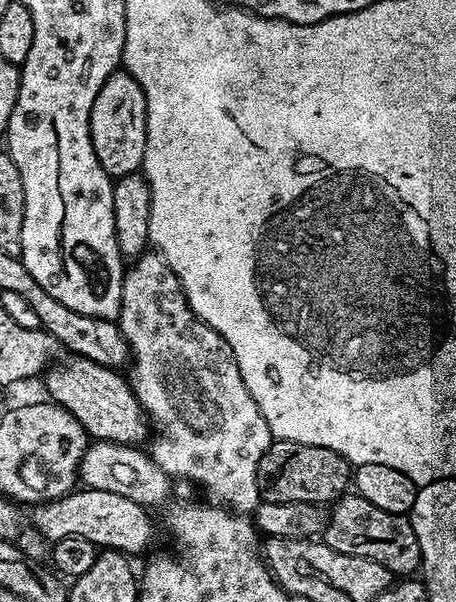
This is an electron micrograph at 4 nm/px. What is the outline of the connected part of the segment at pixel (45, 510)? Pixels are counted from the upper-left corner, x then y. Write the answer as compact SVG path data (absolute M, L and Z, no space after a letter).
M81 486L65 496L36 505L32 512L33 527L49 542L76 534L78 538L87 538L87 542L97 545L98 549L123 552L133 558L153 544L150 509L139 502L131 502L131 498L123 498L123 494L111 494L108 490Z

